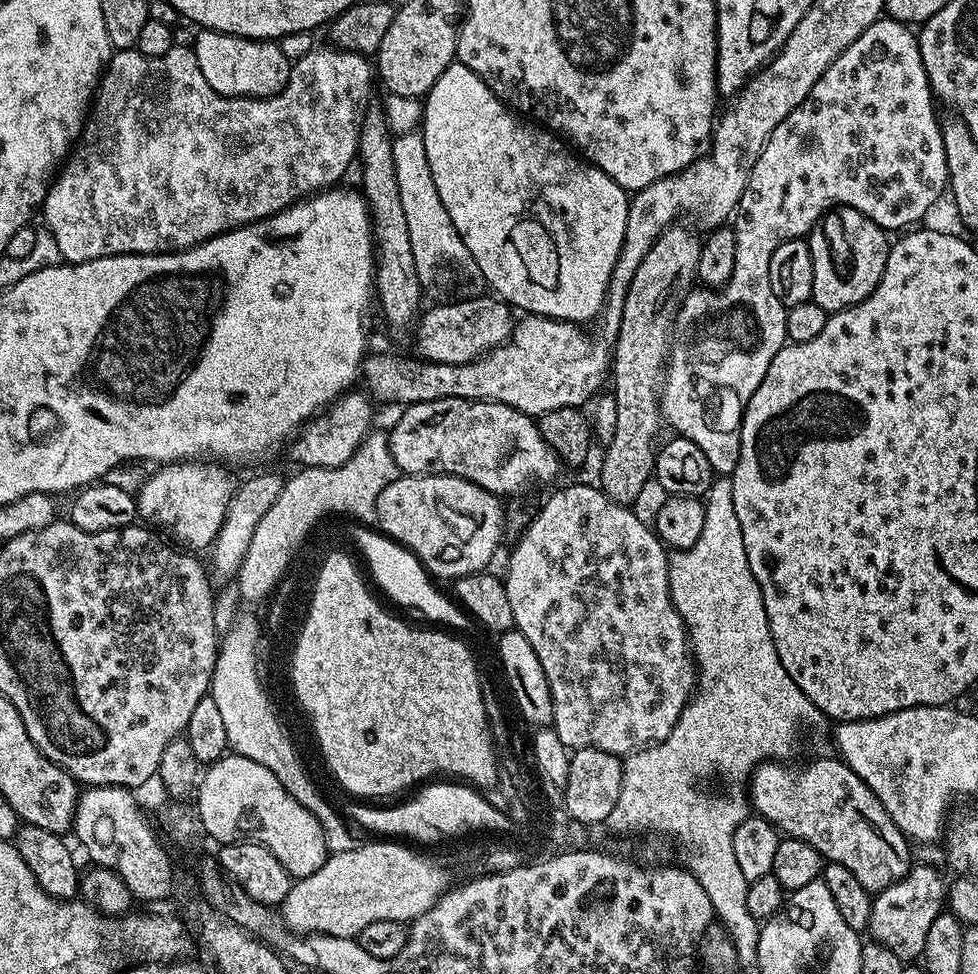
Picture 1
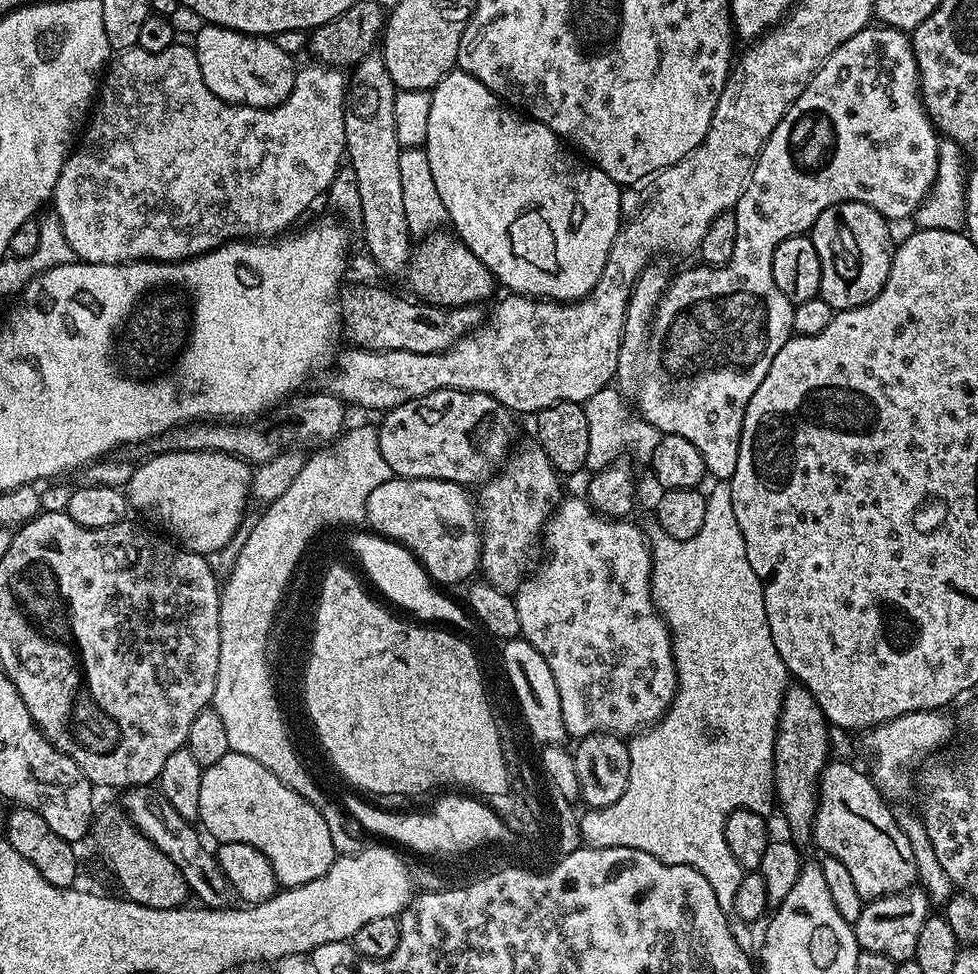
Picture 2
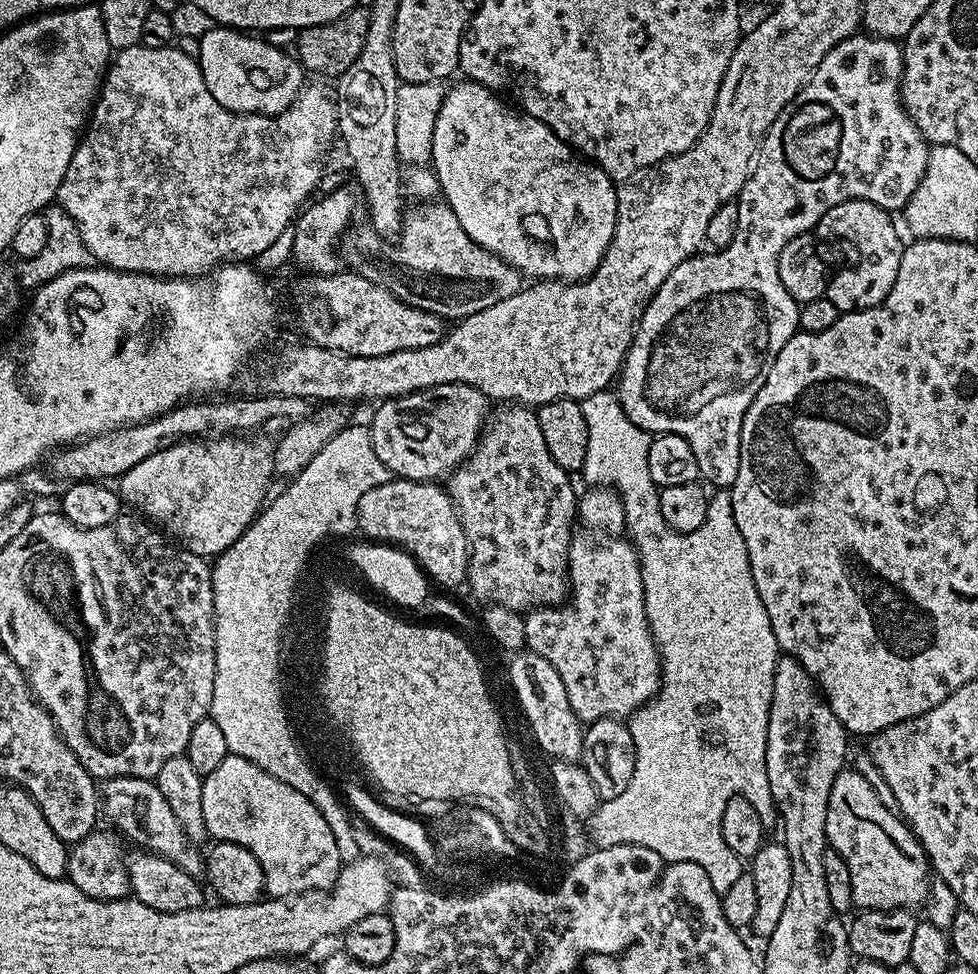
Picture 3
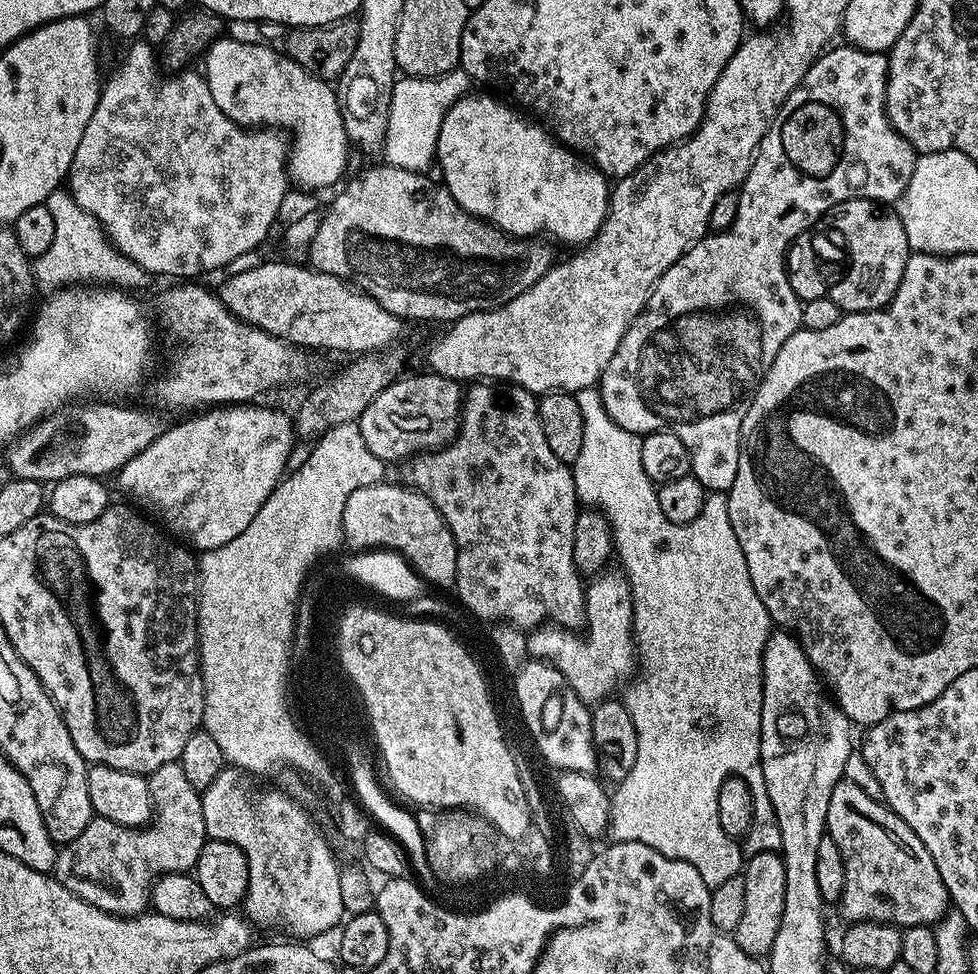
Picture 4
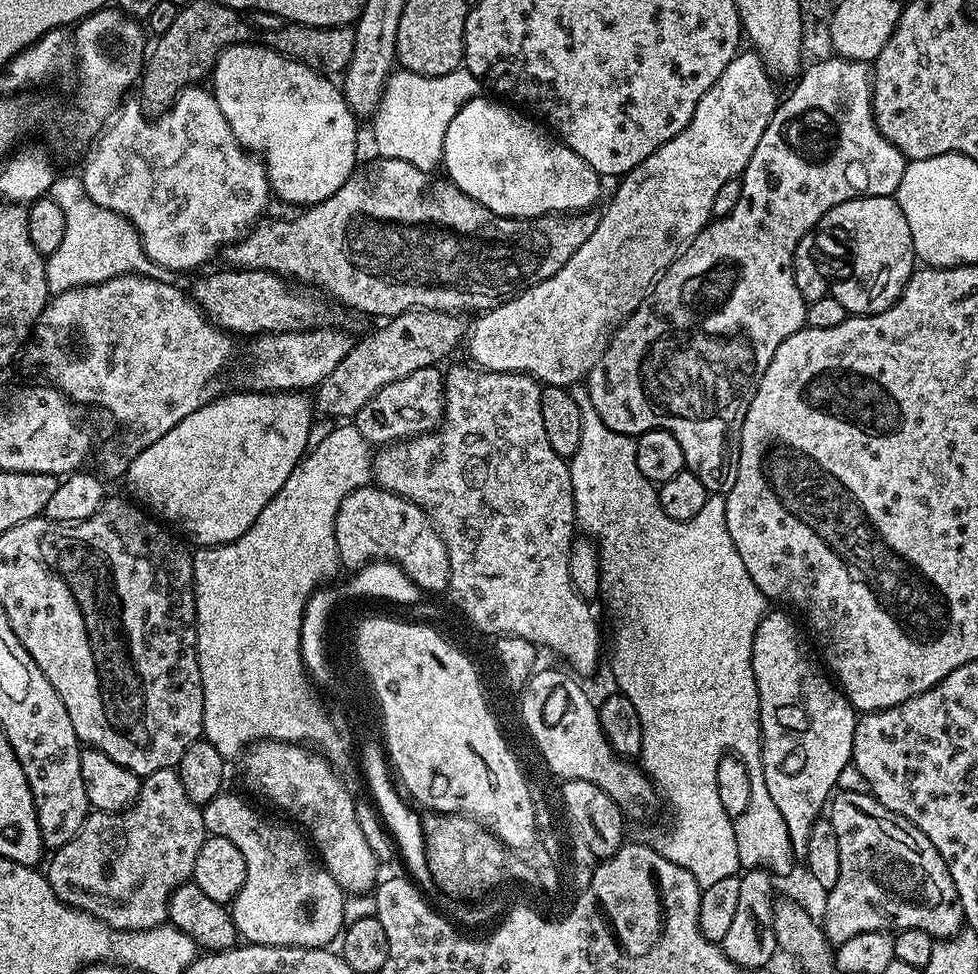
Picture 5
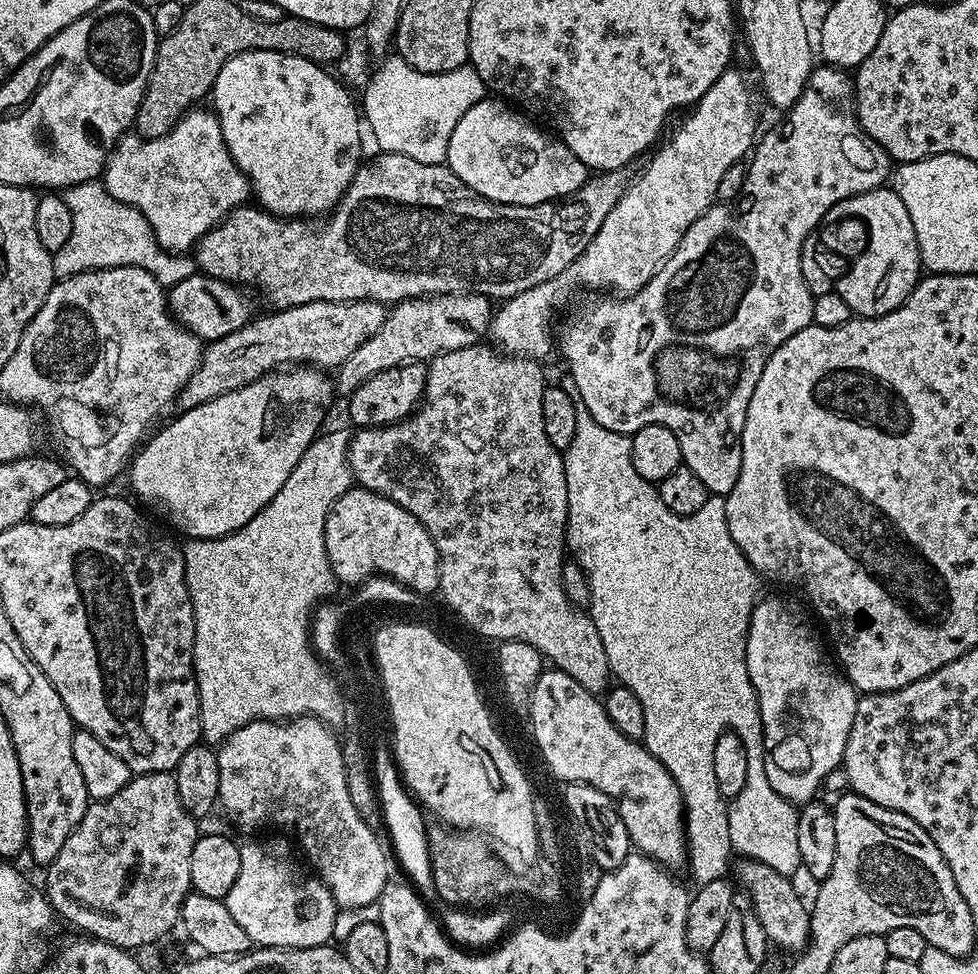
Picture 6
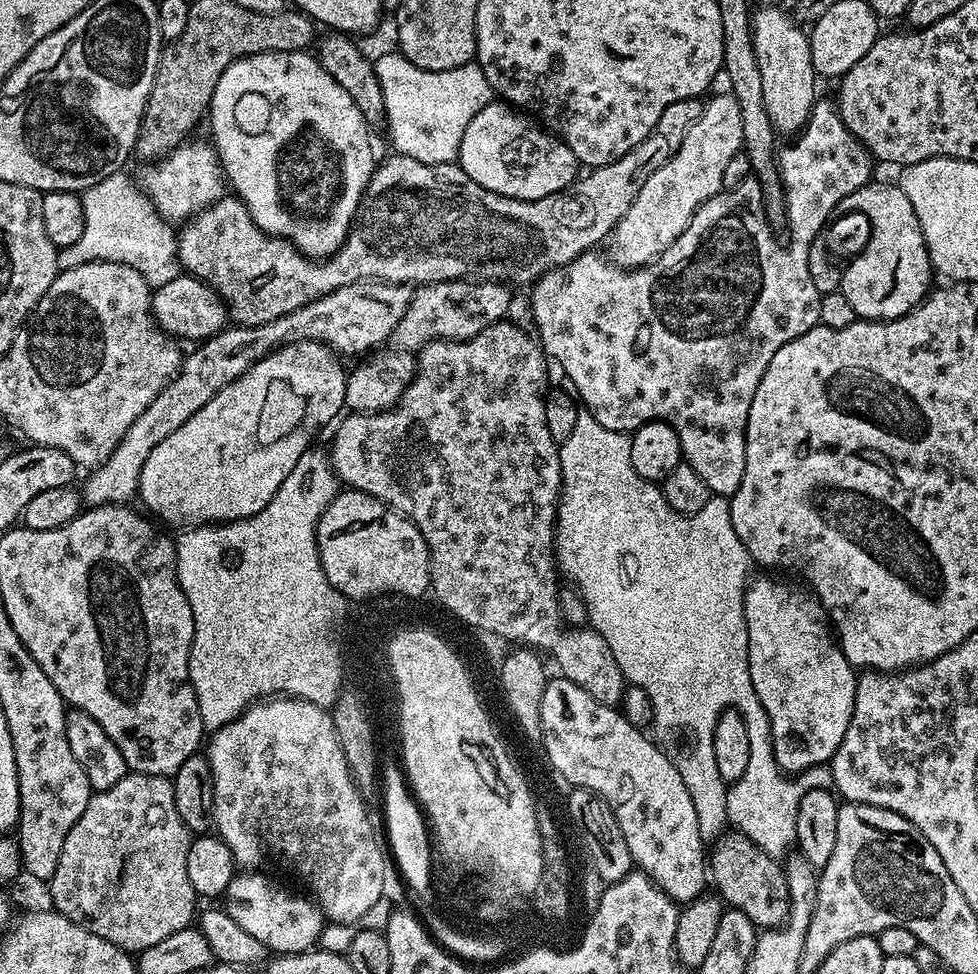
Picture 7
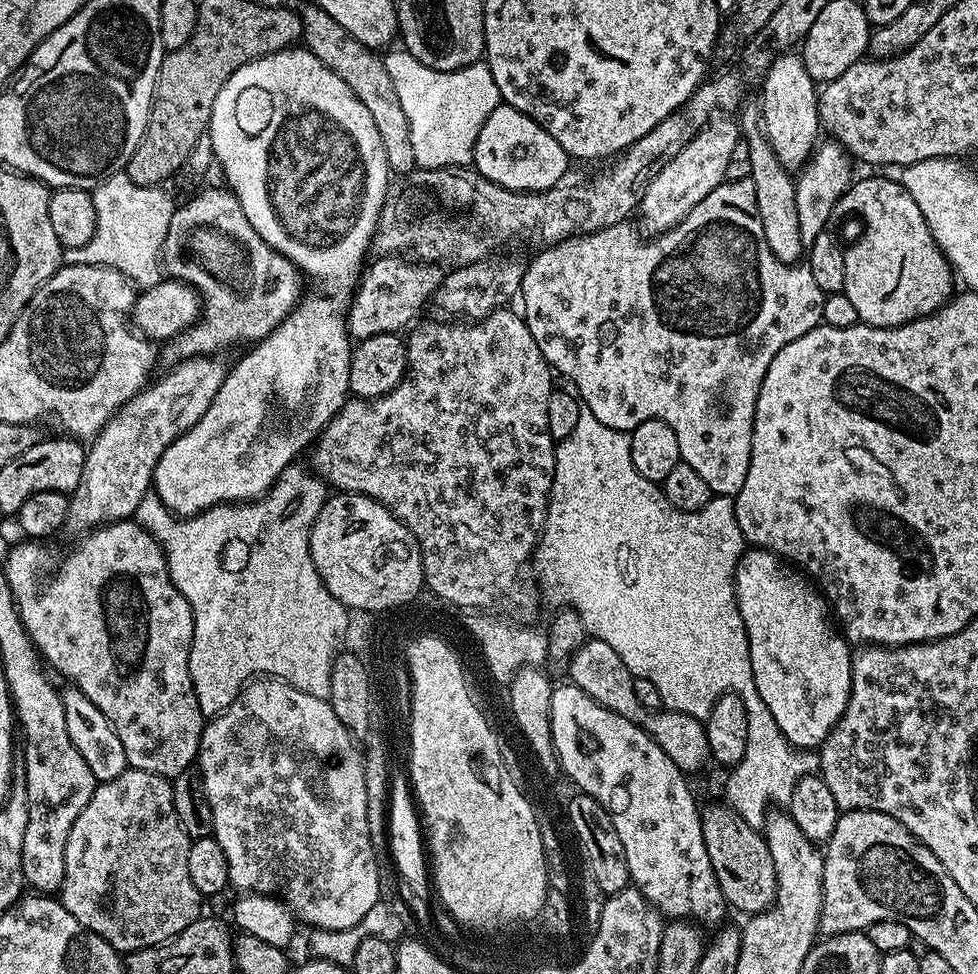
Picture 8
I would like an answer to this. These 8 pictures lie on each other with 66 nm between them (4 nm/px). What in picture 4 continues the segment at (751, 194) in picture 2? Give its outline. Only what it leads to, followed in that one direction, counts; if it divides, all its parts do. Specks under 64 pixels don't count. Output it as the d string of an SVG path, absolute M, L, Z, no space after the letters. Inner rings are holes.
M832 46L821 55L819 60L813 62L810 70L802 78L800 86L792 91L786 98L784 105L778 110L778 114L772 120L772 125L766 130L762 138L756 157L748 171L748 177L740 185L740 201L738 202L738 214L730 227L717 231L715 234L705 235L693 248L689 248L666 274L662 274L648 297L648 304L638 314L638 318L626 330L614 358L606 366L606 370L598 381L598 391L602 402L606 406L606 414L622 426L622 430L630 430L637 434L649 432L673 432L682 438L682 446L690 454L691 475L695 476L698 482L712 494L724 494L730 486L734 486L734 474L738 474L738 454L740 453L740 431L742 422L746 418L746 410L750 410L752 395L756 393L756 387L762 382L770 362L774 362L774 354L782 350L782 342L790 338L795 332L800 331L800 305L801 300L790 290L790 278L784 269L784 260L788 256L788 248L809 231L808 227L815 222L819 216L827 217L835 204L841 204L844 200L863 198L885 202L891 200L896 202L900 195L908 187L918 153L912 149L910 142L894 130L894 126L888 121L886 114L886 82L888 81L888 58L885 53L871 52L851 46L836 48ZM748 236L752 236L752 260L756 260L756 272L748 272Z

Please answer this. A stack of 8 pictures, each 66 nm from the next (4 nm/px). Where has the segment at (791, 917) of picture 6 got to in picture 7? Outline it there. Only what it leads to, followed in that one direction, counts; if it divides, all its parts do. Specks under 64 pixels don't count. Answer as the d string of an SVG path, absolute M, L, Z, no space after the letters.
M725 831L711 845L710 880L725 905L742 910L759 929L780 927L788 916L789 884L783 865L738 831Z

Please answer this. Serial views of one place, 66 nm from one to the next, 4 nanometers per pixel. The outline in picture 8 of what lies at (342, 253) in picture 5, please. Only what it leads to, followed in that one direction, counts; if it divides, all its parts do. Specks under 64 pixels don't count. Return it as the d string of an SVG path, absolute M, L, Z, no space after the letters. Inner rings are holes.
M728 72L725 76L716 76L697 88L676 112L672 112L650 134L642 134L638 142L630 145L625 152L615 157L609 172L593 178L589 184L580 184L577 188L557 186L546 192L512 192L508 188L490 182L481 172L472 166L449 166L446 168L421 168L407 173L403 178L389 187L384 205L380 211L380 221L376 224L376 233L372 236L372 248L375 255L388 258L393 254L408 254L413 248L415 259L420 262L441 262L440 260L456 260L457 265L473 264L479 260L491 257L495 248L503 246L507 240L520 236L523 232L541 232L543 243L559 244L561 240L577 234L596 232L600 228L620 224L627 221L628 215L635 213L640 206L640 199L650 182L670 162L670 158L678 158L682 150L713 116L724 113L732 114L745 103L744 80L736 72ZM224 186L208 188L173 211L162 268L171 279L192 285L202 301L199 320L167 341L172 362L220 354L231 344L265 340L302 299L300 269L262 242L236 195Z

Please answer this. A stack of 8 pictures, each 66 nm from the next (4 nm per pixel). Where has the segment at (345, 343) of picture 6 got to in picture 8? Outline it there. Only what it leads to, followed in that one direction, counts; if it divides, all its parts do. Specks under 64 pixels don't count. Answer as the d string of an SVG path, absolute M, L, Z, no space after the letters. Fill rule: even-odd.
M376 258L372 269L361 275L346 309L348 335L359 342L374 334L399 333L417 319L424 303L435 295L442 279L442 272L435 263L413 262L408 258ZM213 354L181 361L157 384L155 381L116 411L112 421L87 445L82 478L70 493L67 531L84 534L115 520L135 517L142 498L149 495L152 475L166 446L210 410L214 394L228 376L229 365L224 364L224 358Z

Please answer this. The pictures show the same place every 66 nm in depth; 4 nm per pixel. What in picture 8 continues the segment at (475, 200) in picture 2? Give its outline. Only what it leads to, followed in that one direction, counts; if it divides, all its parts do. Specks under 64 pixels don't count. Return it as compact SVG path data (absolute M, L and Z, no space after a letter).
M502 102L496 107L494 114L490 114L486 122L482 122L482 130L472 151L472 164L476 171L481 172L490 182L512 192L546 192L563 181L560 179L568 172L570 157L566 150L562 150L562 146L558 146L558 142L554 142L554 138L550 138L550 134L546 134L546 130L542 130L542 126L538 126L538 122Z

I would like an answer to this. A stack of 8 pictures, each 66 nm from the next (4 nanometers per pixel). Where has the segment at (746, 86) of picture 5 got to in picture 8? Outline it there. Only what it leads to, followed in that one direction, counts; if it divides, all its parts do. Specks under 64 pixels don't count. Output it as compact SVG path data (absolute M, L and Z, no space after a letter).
M717 114L684 147L678 158L670 158L670 162L662 166L662 170L653 178L640 199L638 216L641 216L640 224L648 234L667 232L679 220L684 220L686 214L694 210L694 206L698 206L698 202L702 202L706 194L710 194L710 190L725 183L724 175L730 153L741 140L739 123L731 115Z

